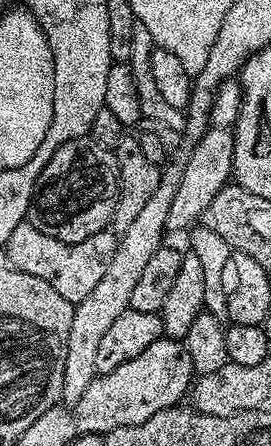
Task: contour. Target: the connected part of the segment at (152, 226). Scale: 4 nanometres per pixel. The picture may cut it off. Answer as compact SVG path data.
M166 165L161 171L161 183L159 188L155 188L155 196L147 200L147 205L135 216L135 224L127 227L127 232L119 235L115 256L111 264L107 267L107 273L99 284L95 284L95 289L83 296L81 302L73 307L73 319L71 320L71 332L67 336L67 356L63 364L63 388L61 397L66 403L71 404L87 392L87 384L98 375L95 368L95 359L99 344L103 340L103 335L111 329L111 323L118 317L123 316L123 312L129 309L131 292L135 288L135 283L143 277L143 271L151 261L151 256L163 244L161 236L166 235L165 221L167 212L171 212L171 200L175 200L175 192L179 188L181 180L180 165Z

